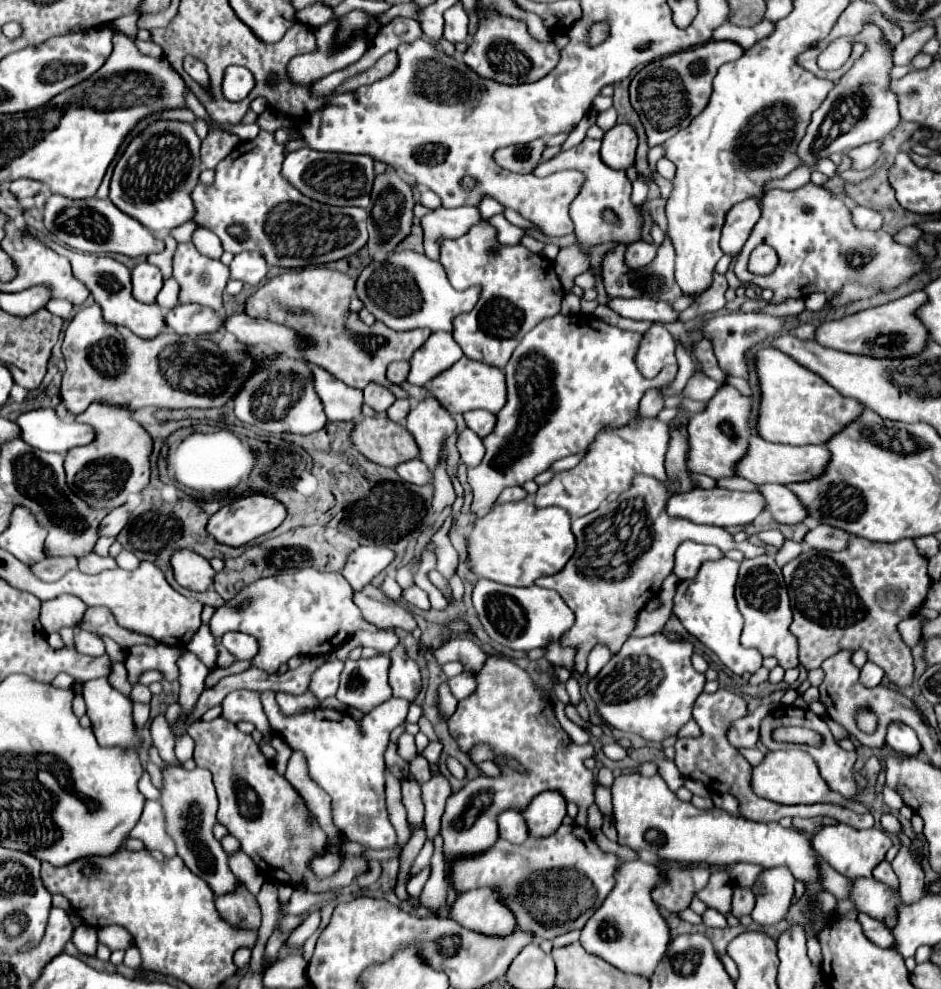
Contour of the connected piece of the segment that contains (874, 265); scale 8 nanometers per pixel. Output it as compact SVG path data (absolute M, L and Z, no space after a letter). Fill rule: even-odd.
M808 182L792 192L768 190L758 202L762 216L736 258L734 274L742 284L772 288L772 304L786 298L802 298L812 292L826 292L830 298L836 290L840 290L840 286L844 286L844 282L876 282L892 288L904 282L910 274L918 272L918 266L924 266L912 248L896 244L890 234L882 230L856 230L856 226L852 226L850 210L824 186L814 186ZM758 244L772 246L780 258L776 270L764 278L758 278L746 270L748 256Z

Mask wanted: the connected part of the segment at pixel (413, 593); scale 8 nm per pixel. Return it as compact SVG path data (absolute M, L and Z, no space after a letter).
M418 586L404 590L404 598L406 598L412 606L416 606L416 608L420 608L420 610L430 610L430 600L428 600L428 594L426 594L424 590L420 590Z

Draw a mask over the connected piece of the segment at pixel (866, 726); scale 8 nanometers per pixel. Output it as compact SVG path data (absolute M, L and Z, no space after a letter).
M866 708L858 710L856 721L859 728L862 728L864 732L872 732L872 730L876 730L876 715Z

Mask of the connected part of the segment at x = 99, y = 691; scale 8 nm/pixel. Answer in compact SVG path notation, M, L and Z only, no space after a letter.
M96 678L88 680L82 686L82 696L86 702L86 714L92 720L92 730L100 746L120 746L124 750L138 748L140 746L140 734L136 730L136 724L132 720L132 700L118 690L114 690L108 682L108 678Z

